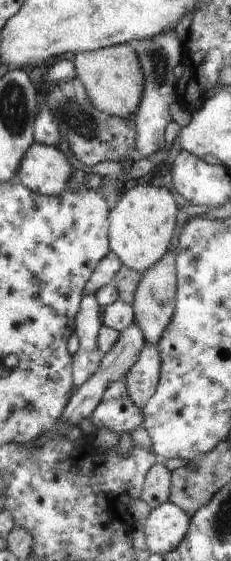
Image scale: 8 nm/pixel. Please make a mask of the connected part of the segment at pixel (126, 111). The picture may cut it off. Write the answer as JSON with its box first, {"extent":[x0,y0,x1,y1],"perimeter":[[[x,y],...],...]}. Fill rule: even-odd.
{"extent":[73,43,144,117],"perimeter":[[[133,43],[76,53],[73,63],[77,77],[83,82],[89,99],[99,111],[119,117],[135,114],[142,98],[144,75]]]}

